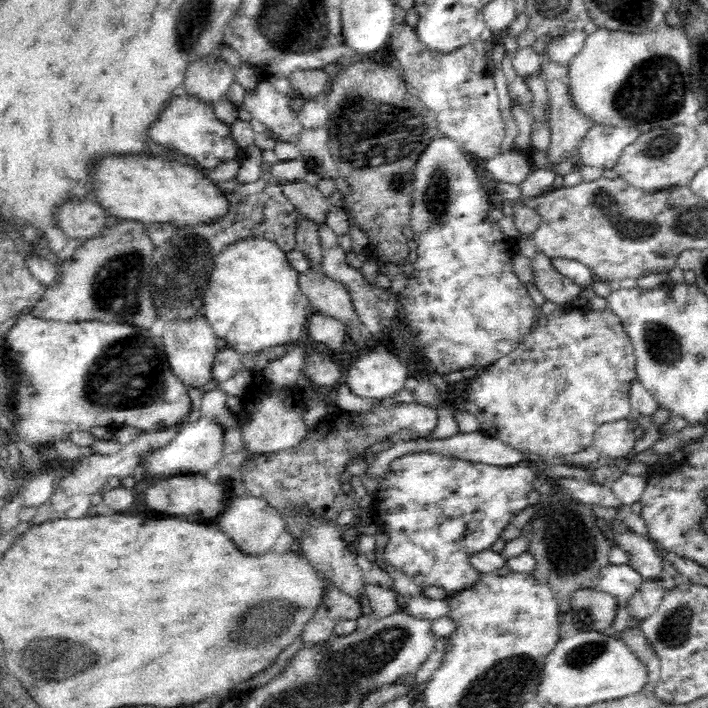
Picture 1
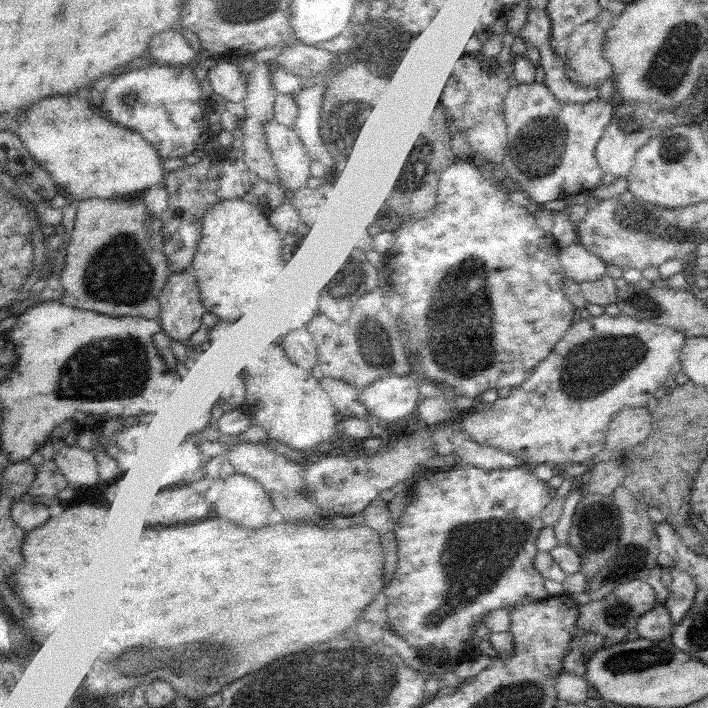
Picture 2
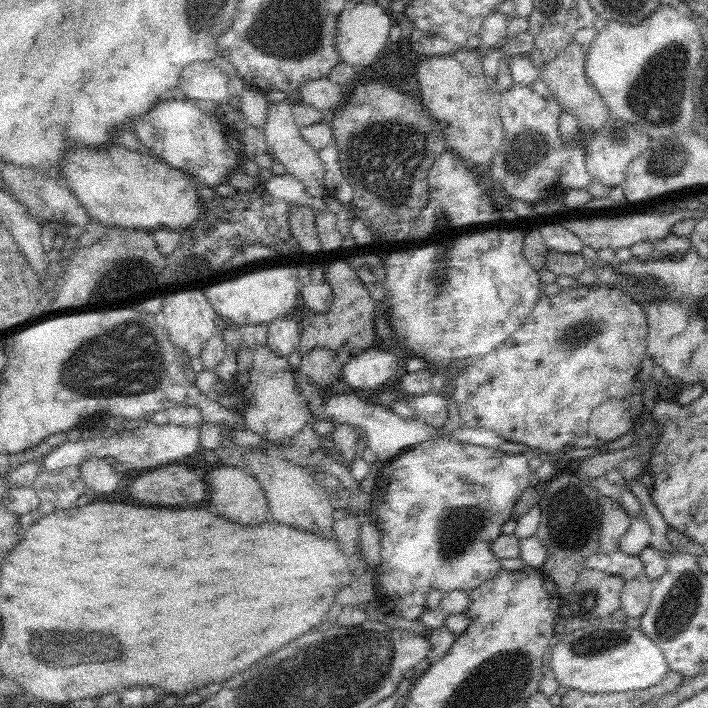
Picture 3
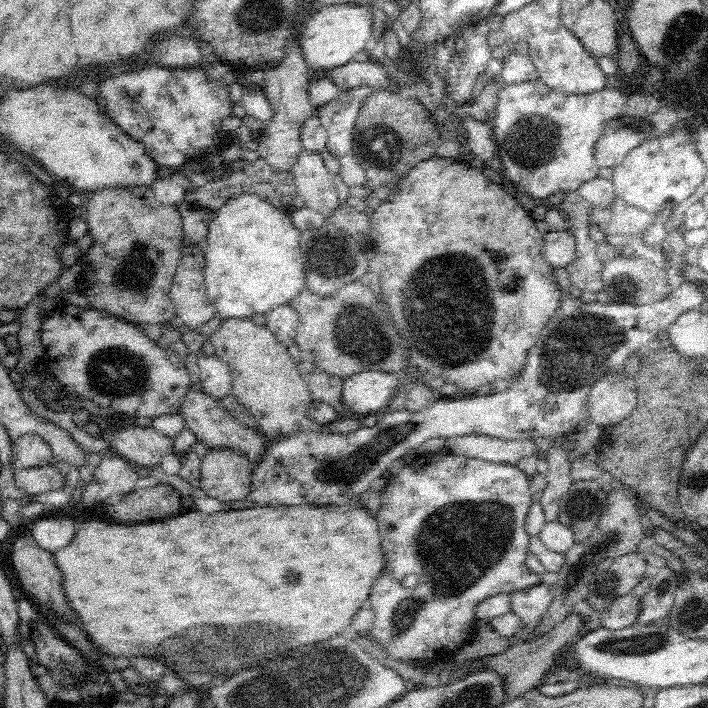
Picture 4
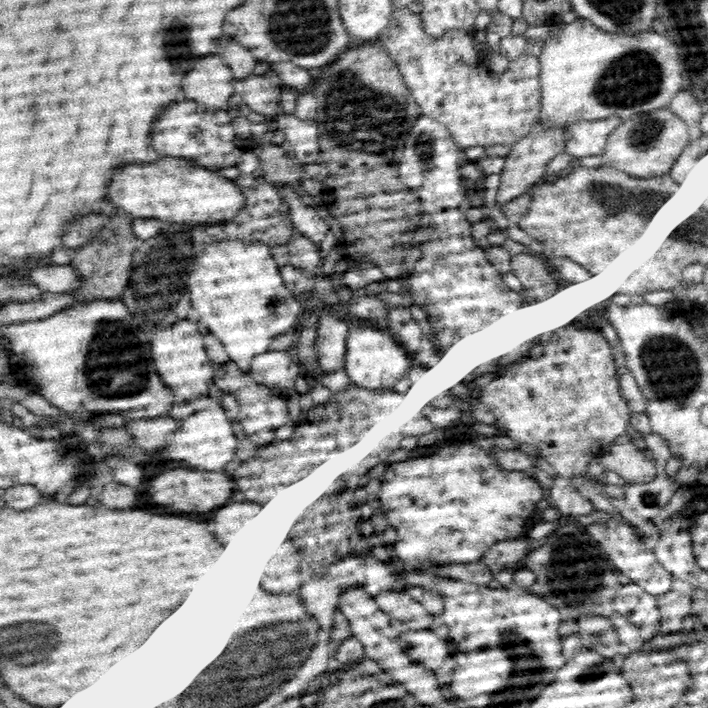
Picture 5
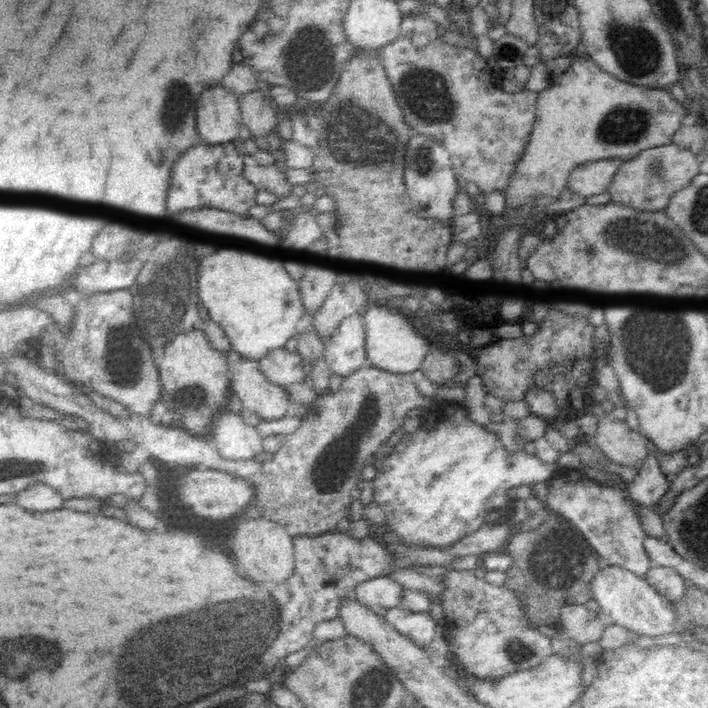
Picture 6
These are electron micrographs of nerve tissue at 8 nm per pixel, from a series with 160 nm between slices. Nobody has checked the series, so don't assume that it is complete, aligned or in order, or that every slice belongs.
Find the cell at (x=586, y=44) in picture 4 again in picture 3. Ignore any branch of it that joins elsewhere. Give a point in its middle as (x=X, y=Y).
(x=566, y=77)

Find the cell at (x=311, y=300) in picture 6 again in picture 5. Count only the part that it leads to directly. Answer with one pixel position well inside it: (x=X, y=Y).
(x=304, y=256)

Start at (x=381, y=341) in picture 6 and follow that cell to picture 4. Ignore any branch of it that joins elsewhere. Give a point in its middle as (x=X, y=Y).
(x=369, y=393)

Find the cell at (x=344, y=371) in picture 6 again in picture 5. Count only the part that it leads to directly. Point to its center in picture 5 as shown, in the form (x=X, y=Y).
(x=332, y=343)

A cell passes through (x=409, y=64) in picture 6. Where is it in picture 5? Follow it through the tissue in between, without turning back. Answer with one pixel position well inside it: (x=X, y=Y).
(x=451, y=83)

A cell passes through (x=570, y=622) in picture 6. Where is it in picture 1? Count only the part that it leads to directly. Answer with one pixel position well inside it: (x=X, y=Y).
(x=591, y=610)

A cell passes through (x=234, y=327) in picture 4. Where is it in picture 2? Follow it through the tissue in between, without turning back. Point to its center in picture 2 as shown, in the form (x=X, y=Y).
(x=294, y=409)

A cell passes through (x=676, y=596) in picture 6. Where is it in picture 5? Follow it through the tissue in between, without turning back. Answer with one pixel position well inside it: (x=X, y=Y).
(x=674, y=608)

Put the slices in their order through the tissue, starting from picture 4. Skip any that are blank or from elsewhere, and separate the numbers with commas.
4, 2, 3, 1, 5, 6

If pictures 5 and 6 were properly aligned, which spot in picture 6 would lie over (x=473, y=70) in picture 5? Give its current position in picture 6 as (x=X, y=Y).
(x=481, y=96)

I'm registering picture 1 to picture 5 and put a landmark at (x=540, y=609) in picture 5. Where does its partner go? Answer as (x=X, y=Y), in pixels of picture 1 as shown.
(x=529, y=596)

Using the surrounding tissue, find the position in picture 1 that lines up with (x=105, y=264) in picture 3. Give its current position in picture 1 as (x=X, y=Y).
(x=101, y=249)

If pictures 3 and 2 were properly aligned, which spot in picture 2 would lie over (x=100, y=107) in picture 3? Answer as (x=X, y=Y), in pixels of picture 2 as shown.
(x=87, y=90)

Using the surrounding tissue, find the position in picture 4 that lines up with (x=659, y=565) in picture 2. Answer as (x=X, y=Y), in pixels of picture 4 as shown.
(x=638, y=552)

